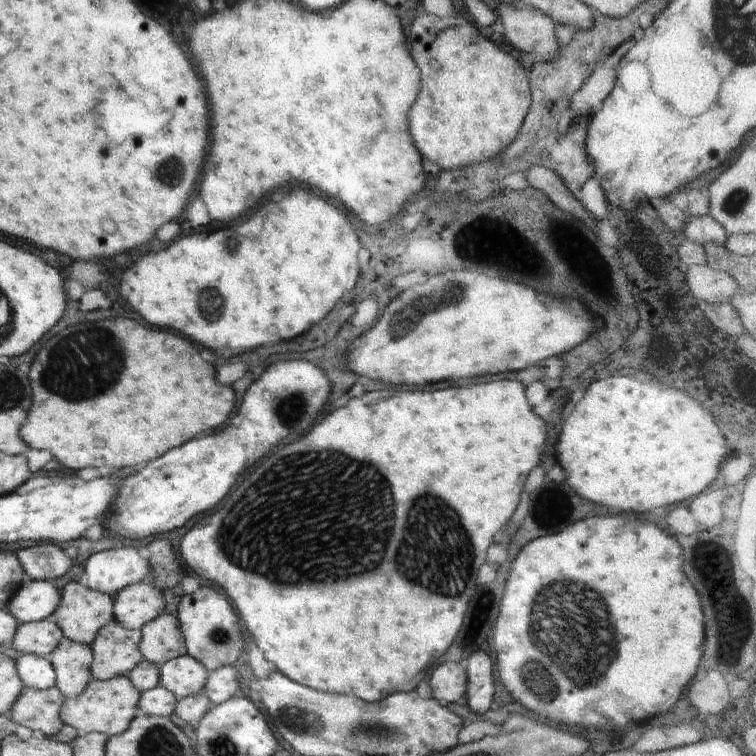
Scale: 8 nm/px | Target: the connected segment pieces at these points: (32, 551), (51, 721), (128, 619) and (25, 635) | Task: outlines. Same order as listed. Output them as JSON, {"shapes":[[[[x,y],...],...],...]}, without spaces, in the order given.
{"shapes":[[[[38,544],[21,549],[17,557],[26,577],[35,581],[56,580],[72,568],[72,560],[54,544]]],[[[54,685],[48,690],[36,690],[24,686],[16,702],[12,704],[8,717],[14,724],[22,724],[41,733],[42,736],[54,736],[63,726],[60,720],[60,708],[65,696]]],[[[150,579],[122,588],[113,601],[115,622],[128,630],[141,629],[165,608],[163,591],[152,585]]],[[[53,617],[38,622],[18,624],[12,636],[12,648],[17,652],[47,657],[60,644],[63,634]]]]}

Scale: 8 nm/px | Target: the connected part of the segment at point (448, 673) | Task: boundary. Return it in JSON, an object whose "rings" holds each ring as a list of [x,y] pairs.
{"rings":[[[442,662],[436,666],[430,678],[432,678],[428,682],[430,696],[441,704],[452,704],[466,692],[468,679],[464,663]]]}

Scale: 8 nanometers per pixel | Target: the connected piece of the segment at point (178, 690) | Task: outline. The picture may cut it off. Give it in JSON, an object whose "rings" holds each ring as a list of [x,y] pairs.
{"rings":[[[182,655],[159,667],[160,684],[177,699],[198,694],[205,688],[209,672],[190,655]]]}

